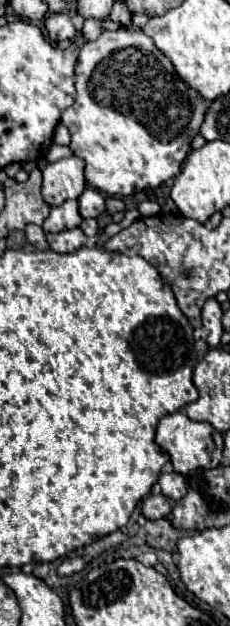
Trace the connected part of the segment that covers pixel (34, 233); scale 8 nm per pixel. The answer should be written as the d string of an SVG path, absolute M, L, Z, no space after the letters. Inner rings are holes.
M27 225L25 227L25 233L27 233L27 241L31 243L31 245L35 245L37 249L47 249L49 247L49 243L47 243L47 239L45 239L45 233L43 233L43 229L39 227L39 225Z

